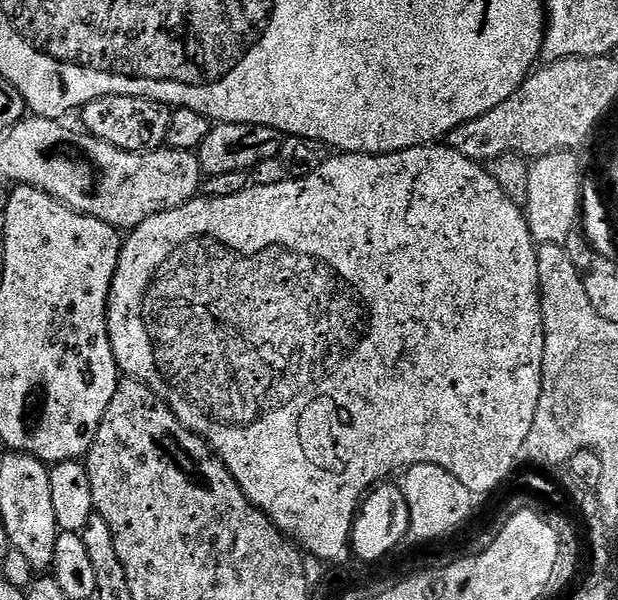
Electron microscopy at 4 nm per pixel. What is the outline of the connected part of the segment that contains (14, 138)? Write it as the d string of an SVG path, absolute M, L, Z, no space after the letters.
M29 115L19 120L9 132L8 140L8 176L17 185L30 184L41 188L67 208L81 212L83 216L93 216L118 230L131 230L138 227L146 218L174 210L178 206L197 199L200 188L199 159L192 152L178 152L167 146L151 152L127 152L115 148L112 144L89 136L83 131L71 132L63 128L60 120L47 120L44 116Z

